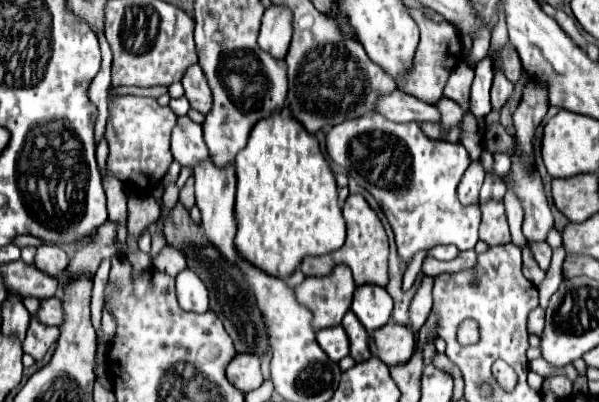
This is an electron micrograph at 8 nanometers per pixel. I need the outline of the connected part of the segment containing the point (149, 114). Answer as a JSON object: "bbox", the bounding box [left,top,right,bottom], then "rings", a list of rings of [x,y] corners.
{"bbox":[106,96,178,190],"rings":[[[122,96],[110,102],[110,116],[106,126],[106,140],[108,140],[108,160],[106,160],[106,174],[116,176],[120,182],[132,182],[138,190],[152,190],[166,174],[168,166],[172,164],[170,154],[170,134],[176,124],[178,116],[170,110],[170,106],[160,106],[154,98],[138,98],[138,96]]]}

